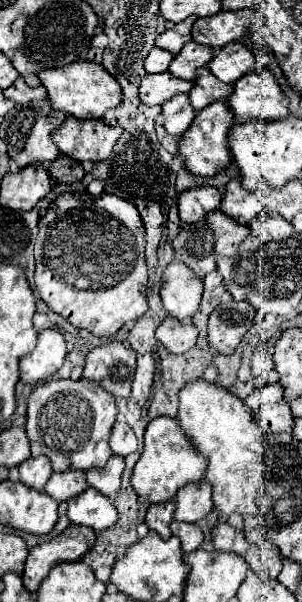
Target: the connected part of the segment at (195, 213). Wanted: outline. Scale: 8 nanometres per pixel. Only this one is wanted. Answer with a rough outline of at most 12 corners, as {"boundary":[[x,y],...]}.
{"boundary":[[194,187],[180,195],[182,223],[200,223],[220,207],[216,187]]}

